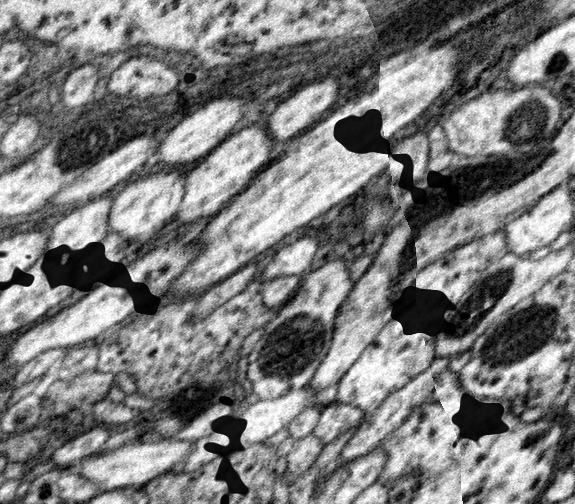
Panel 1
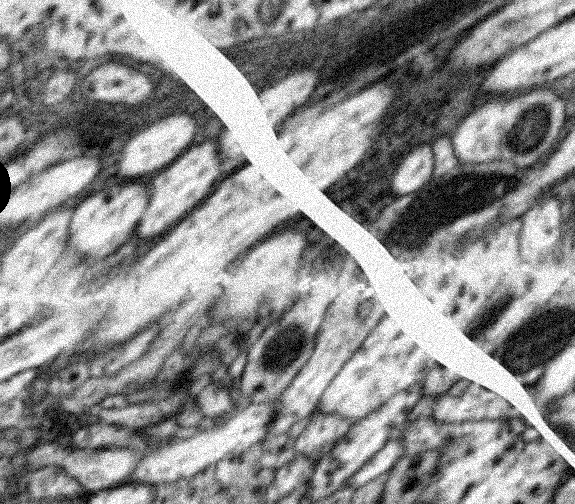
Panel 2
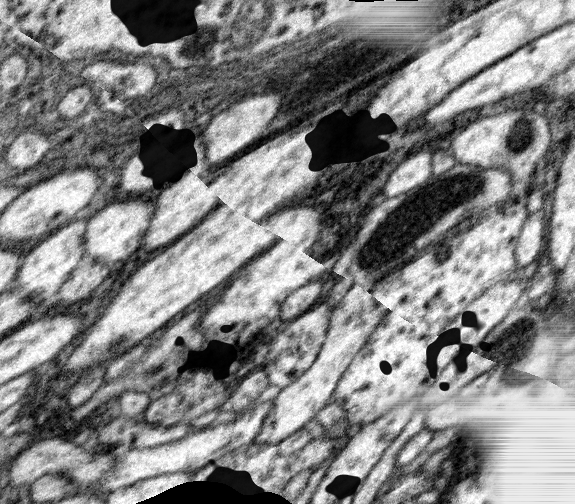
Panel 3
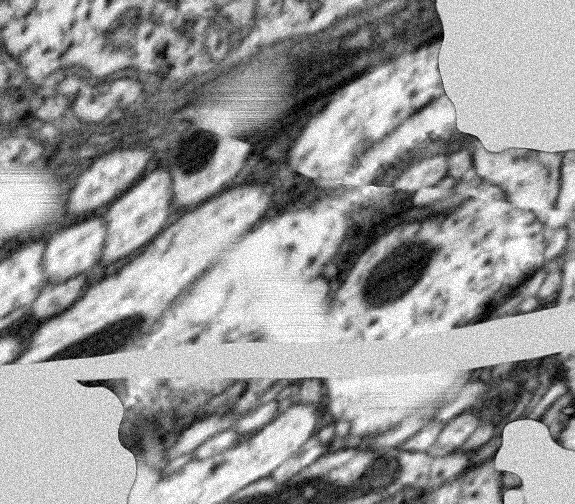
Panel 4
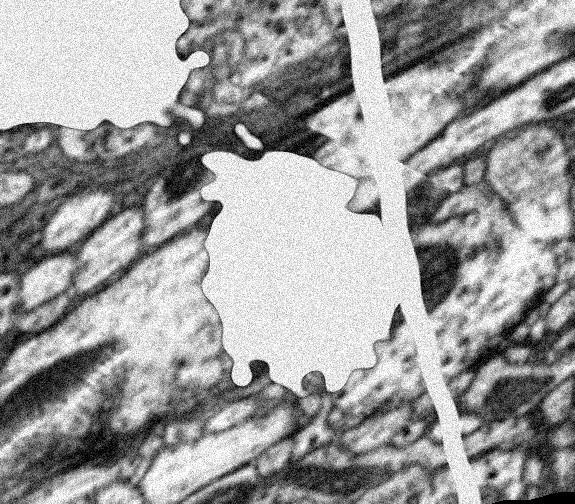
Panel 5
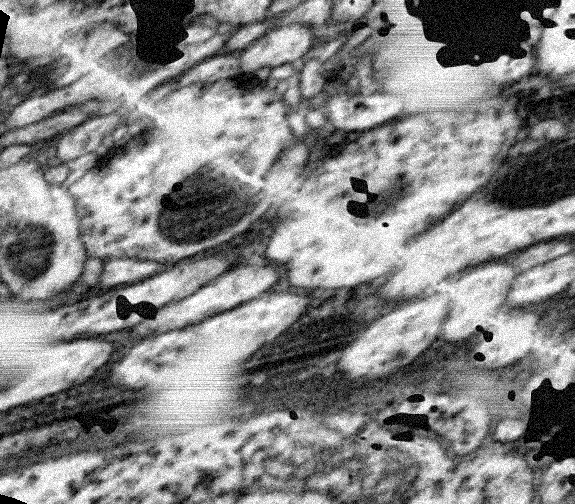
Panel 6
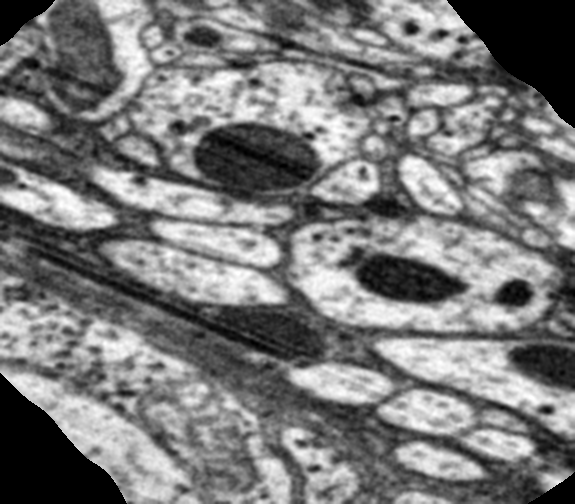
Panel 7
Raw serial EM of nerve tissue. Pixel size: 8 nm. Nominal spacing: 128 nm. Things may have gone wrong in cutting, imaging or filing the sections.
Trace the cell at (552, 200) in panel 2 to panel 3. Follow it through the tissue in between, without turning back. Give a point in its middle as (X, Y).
(531, 245)

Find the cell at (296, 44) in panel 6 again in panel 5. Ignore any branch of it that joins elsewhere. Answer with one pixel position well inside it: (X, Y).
(366, 436)

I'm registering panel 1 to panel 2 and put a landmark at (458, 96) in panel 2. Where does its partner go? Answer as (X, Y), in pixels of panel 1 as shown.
(452, 96)

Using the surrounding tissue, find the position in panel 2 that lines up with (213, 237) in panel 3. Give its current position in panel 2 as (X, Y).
(182, 243)

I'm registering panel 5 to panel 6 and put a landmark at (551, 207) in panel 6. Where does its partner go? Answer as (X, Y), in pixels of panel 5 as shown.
(38, 370)

